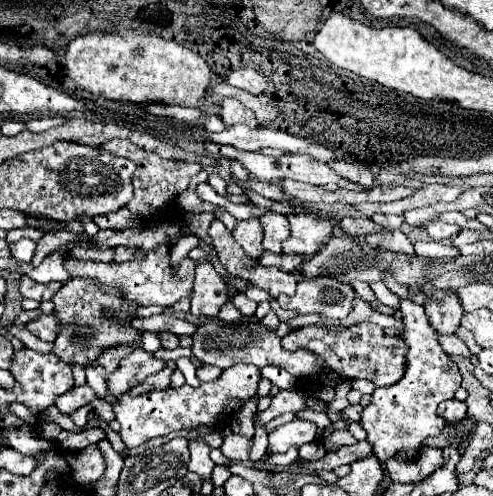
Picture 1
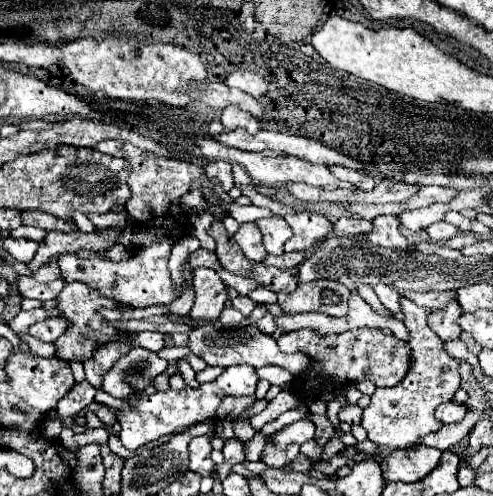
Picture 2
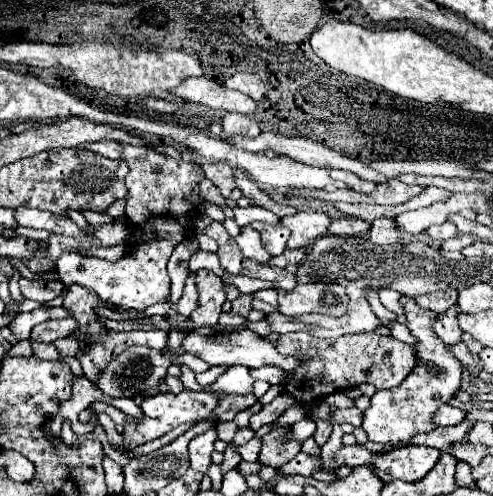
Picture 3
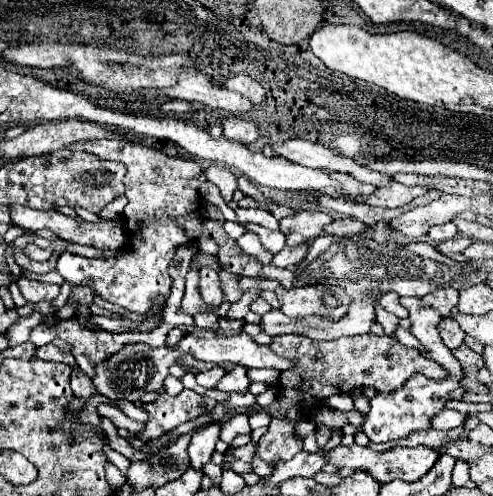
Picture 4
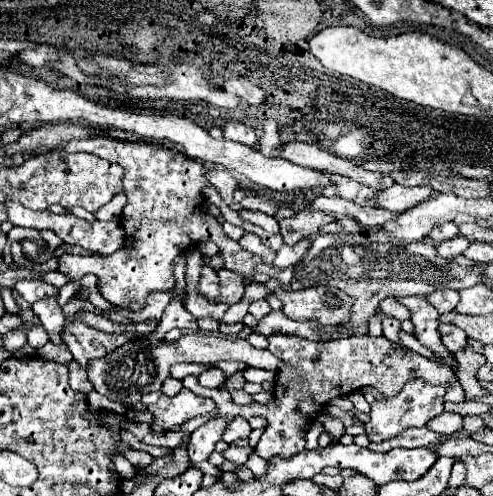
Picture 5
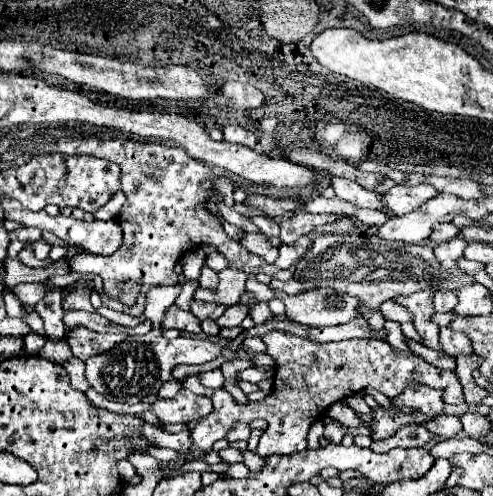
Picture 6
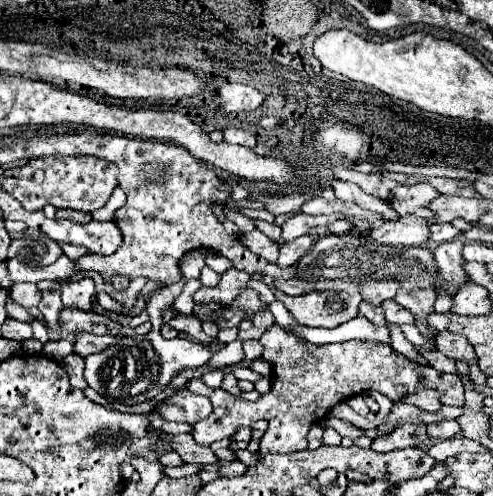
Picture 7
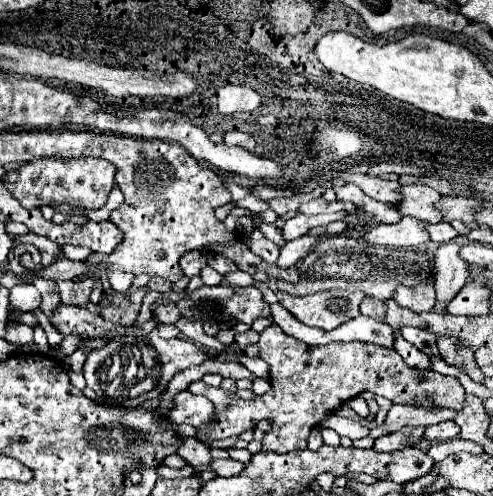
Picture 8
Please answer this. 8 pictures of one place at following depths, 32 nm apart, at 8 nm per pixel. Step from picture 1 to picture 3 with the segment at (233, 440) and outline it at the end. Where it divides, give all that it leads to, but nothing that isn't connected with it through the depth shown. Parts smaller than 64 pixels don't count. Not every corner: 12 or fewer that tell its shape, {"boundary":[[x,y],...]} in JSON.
{"boundary":[[228,444],[224,452],[222,472],[232,470],[240,456],[234,444]]}

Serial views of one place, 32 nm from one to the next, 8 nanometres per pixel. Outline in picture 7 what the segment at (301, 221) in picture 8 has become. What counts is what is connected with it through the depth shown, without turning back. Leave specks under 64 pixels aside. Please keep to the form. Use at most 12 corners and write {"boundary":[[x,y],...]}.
{"boundary":[[294,214],[282,224],[282,242],[308,234],[314,226],[334,222],[342,214]]}

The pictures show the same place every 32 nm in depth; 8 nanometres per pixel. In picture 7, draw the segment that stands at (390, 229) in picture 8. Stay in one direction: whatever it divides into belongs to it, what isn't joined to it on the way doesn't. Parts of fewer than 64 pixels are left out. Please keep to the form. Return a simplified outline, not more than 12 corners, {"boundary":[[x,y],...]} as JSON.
{"boundary":[[402,216],[370,232],[376,244],[420,246],[428,220]]}

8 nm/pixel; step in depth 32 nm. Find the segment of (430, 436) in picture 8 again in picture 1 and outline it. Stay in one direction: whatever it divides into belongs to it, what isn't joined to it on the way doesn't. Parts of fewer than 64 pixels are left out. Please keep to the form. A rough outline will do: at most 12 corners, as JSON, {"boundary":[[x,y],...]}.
{"boundary":[[446,400],[438,406],[438,416],[448,424],[466,416],[466,404]]}

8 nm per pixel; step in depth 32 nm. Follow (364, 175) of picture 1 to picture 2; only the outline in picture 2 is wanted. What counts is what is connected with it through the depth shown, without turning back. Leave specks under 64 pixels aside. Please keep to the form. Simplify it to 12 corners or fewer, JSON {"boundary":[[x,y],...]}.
{"boundary":[[342,166],[330,172],[354,188],[370,192],[374,180]]}

